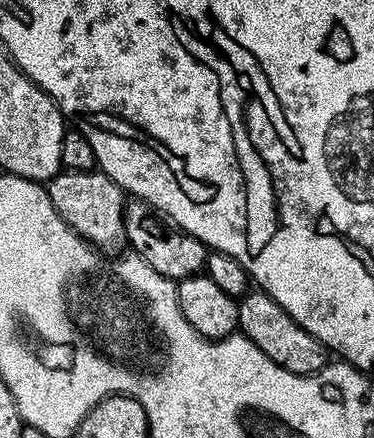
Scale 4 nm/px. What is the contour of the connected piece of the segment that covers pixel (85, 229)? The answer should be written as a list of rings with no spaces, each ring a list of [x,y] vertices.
[[[63,171],[50,180],[46,188],[53,209],[92,247],[104,253],[115,253],[119,246],[127,243],[123,224],[125,193],[102,171]]]

